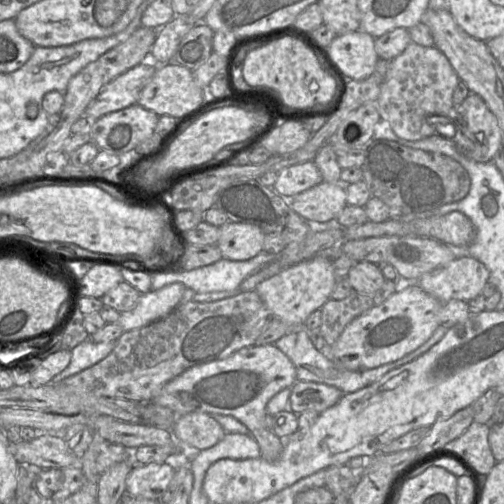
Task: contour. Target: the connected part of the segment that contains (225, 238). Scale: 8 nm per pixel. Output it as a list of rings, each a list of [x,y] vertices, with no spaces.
[[[228,222],[220,228],[216,243],[223,258],[248,260],[263,251],[265,233],[252,224]]]

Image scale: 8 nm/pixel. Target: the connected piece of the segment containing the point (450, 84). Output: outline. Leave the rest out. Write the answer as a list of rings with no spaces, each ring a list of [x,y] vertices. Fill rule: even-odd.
[[[410,42],[406,49],[391,60],[381,84],[376,104],[380,117],[387,121],[400,138],[418,141],[436,134],[423,134],[423,119],[437,114],[451,118],[456,127],[456,107],[453,92],[460,79],[447,57],[435,46],[424,47]]]

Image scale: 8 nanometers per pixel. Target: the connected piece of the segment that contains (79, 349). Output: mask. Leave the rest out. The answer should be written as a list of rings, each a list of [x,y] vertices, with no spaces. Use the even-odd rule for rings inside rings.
[[[89,339],[81,342],[71,350],[70,364],[59,374],[55,375],[50,383],[59,383],[65,378],[75,375],[106,358],[115,348],[117,341],[95,343]]]

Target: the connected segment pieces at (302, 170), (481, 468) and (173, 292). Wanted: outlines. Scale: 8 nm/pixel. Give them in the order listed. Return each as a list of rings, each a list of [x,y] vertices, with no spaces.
[[[314,161],[292,165],[278,172],[274,190],[282,197],[291,199],[323,181]]]
[[[473,421],[456,439],[448,442],[444,450],[466,460],[476,473],[487,475],[496,461],[488,443],[489,424]]]
[[[173,283],[141,294],[132,309],[120,312],[117,323],[124,331],[130,331],[160,320],[177,308],[185,290],[184,284]]]

